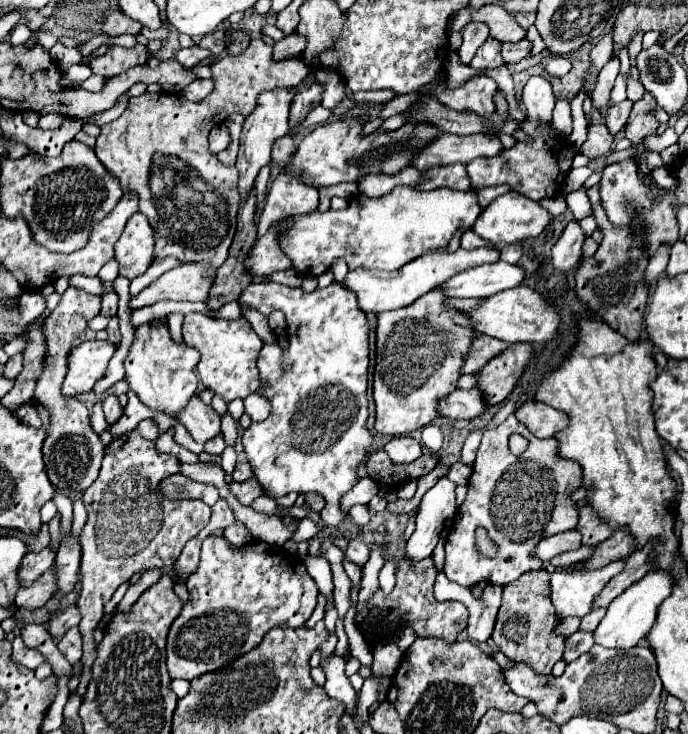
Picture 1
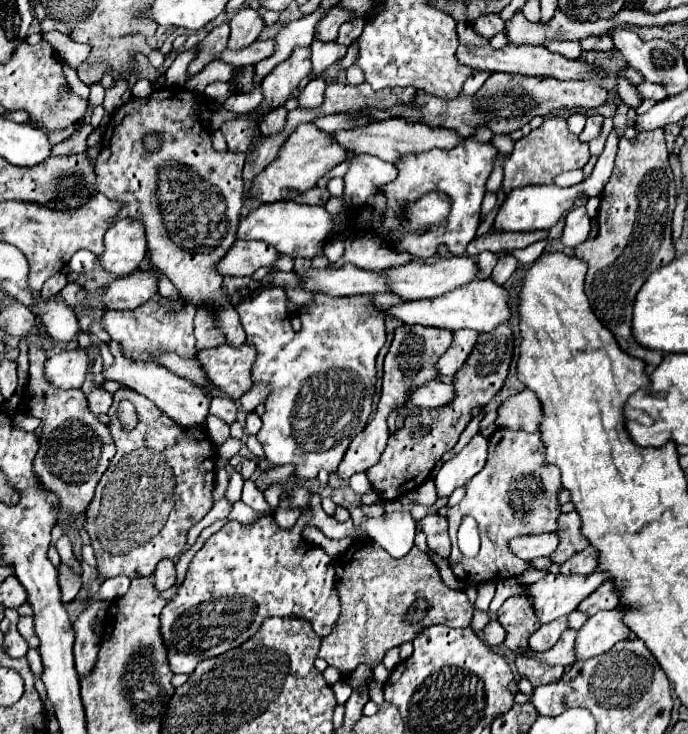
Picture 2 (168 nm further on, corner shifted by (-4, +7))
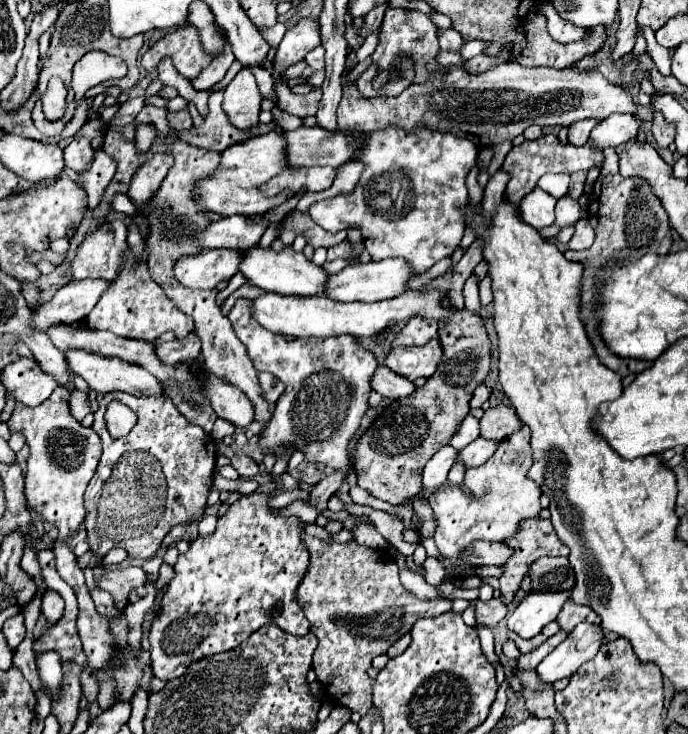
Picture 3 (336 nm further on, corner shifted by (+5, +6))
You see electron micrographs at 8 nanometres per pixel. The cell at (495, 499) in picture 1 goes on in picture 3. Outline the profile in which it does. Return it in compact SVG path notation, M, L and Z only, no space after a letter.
M523 425L521 431L503 439L497 451L475 469L465 471L465 479L461 485L443 485L429 497L429 505L437 519L437 533L435 545L443 559L451 561L455 567L447 567L447 575L463 577L471 565L461 559L465 547L473 541L503 541L513 537L525 519L539 517L541 505L541 489L535 481L523 477L523 463L531 463L531 449L529 449L531 429Z

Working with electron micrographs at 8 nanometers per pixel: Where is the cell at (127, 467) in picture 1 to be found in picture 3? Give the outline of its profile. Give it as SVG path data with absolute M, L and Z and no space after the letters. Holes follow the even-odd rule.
M121 391L105 393L105 397L99 401L93 429L103 441L103 455L101 455L97 473L85 491L85 509L87 509L85 529L87 529L89 549L97 557L105 557L111 549L121 547L127 551L129 559L149 561L155 557L163 537L169 533L173 525L197 521L203 515L203 509L207 505L207 495L213 487L213 469L215 469L215 459L217 459L215 439L207 437L203 429L189 423L177 411L171 399L159 401L159 397L131 397L129 393L121 393ZM113 399L119 399L125 405L129 405L139 417L131 433L121 439L111 439L105 429L103 413L109 401Z

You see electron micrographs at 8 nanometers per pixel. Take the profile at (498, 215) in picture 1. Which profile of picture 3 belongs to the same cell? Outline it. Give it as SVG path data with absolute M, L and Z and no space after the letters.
M533 189L531 193L527 193L521 203L519 203L519 217L535 227L535 229L541 229L541 227L547 227L555 221L555 215L553 215L553 209L555 209L555 203L557 199L553 195L549 195L547 191L543 189Z

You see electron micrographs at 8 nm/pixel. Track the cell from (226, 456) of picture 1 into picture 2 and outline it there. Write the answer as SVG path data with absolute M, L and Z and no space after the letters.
M234 472L230 484L228 484L226 492L224 492L224 498L226 498L230 504L238 502L238 500L240 500L240 494L242 494L242 486L244 486L244 478L242 478L242 474L240 474L240 472Z

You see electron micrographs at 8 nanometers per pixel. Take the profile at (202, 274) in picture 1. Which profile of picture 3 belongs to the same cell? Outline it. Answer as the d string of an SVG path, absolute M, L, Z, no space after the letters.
M73 279L71 283L61 287L49 303L43 303L35 311L35 325L47 331L49 325L77 323L85 319L109 285L111 281L103 279Z

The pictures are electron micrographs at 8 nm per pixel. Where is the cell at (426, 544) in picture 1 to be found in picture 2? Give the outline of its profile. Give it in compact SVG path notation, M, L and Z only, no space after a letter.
M474 436L464 450L460 450L456 456L452 456L436 474L436 490L438 496L450 496L458 486L464 486L472 476L476 476L488 456L488 438Z

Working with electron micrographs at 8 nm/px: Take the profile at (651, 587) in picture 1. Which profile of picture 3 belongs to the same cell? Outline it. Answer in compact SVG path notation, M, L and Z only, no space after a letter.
M581 623L571 635L557 645L535 669L547 683L571 677L583 663L591 661L603 645L603 629L593 623Z

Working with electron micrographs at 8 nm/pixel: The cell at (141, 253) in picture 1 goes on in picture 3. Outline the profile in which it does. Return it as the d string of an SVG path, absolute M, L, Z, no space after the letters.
M119 219L99 225L85 237L75 259L71 261L73 277L87 279L113 279L125 263L127 251L127 225Z

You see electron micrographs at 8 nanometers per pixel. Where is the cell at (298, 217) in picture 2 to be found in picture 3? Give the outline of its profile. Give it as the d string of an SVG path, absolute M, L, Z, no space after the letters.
M231 215L213 221L205 233L199 235L199 245L205 249L249 249L259 243L267 225L261 215Z

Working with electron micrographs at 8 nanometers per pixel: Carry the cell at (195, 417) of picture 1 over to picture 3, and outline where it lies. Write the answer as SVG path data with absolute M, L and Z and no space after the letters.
M83 351L65 353L65 357L69 359L69 365L75 371L75 375L81 375L93 391L101 391L101 393L125 391L125 393L135 395L135 397L149 397L149 395L165 397L165 385L139 365L115 361L115 357L95 357L95 353L83 353Z

